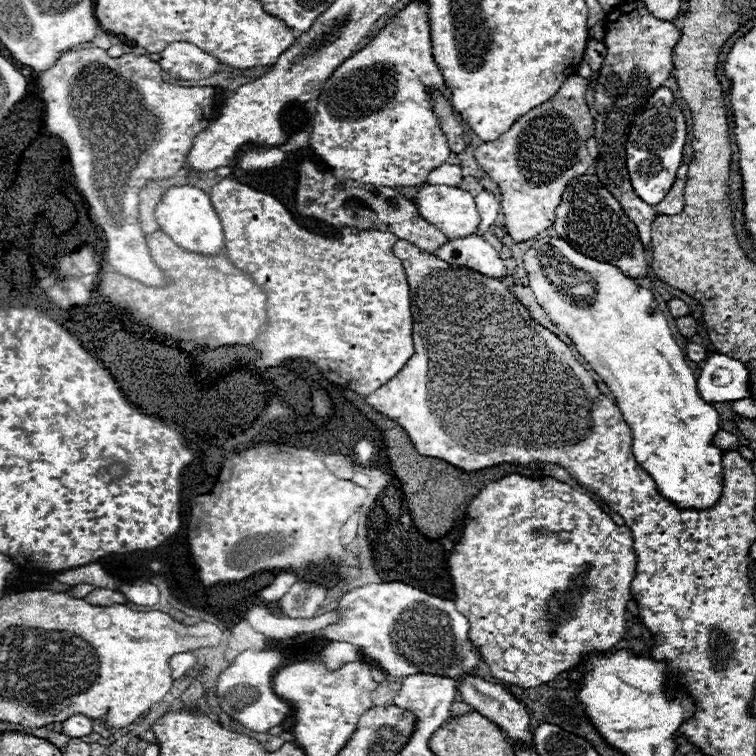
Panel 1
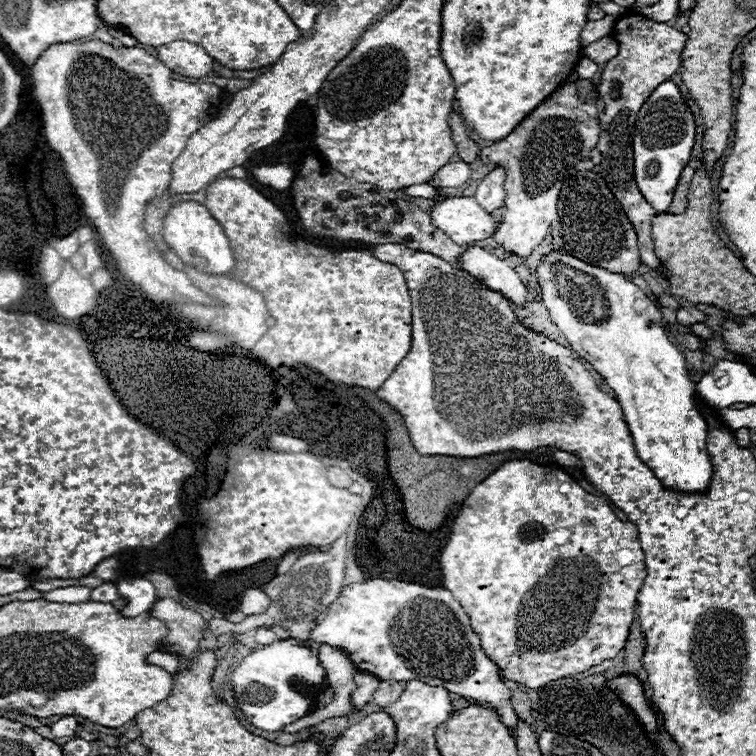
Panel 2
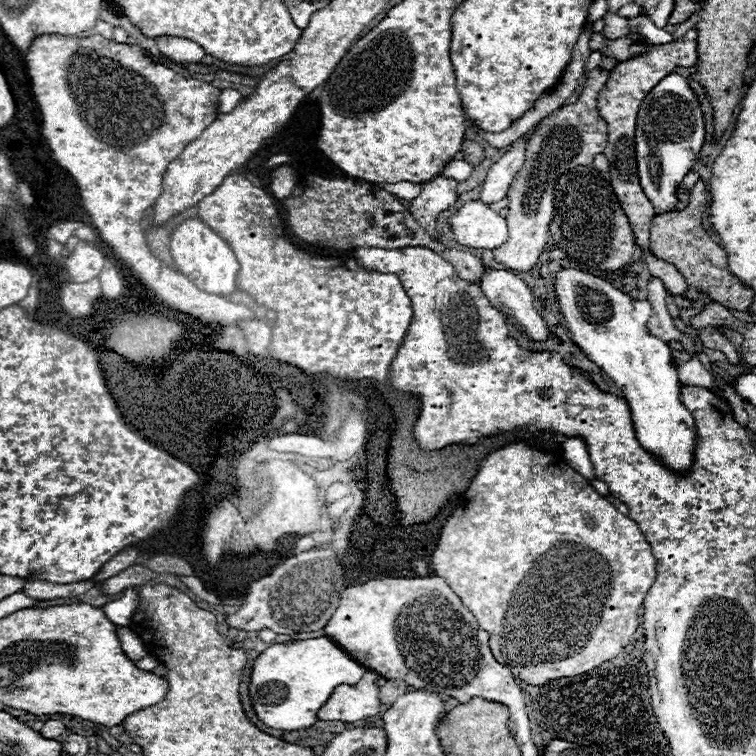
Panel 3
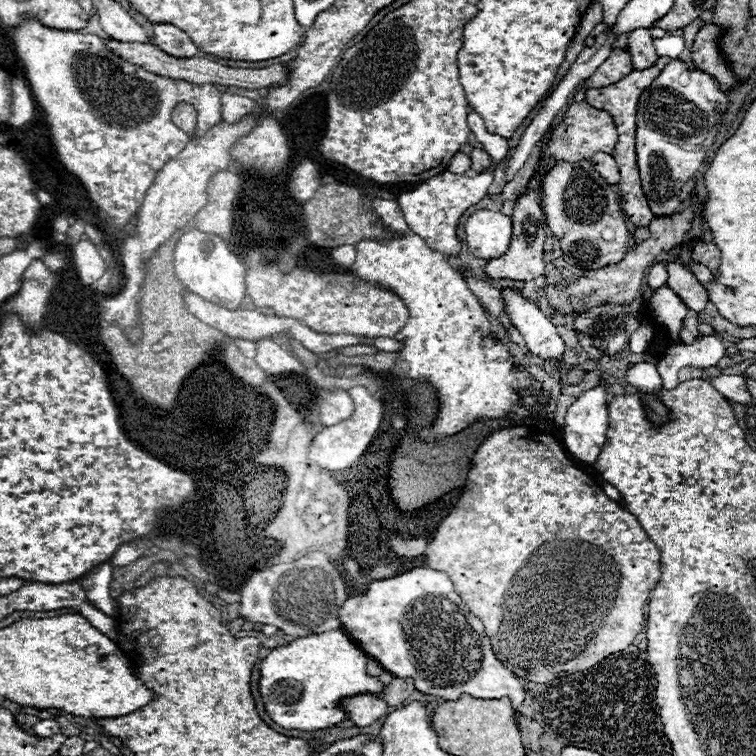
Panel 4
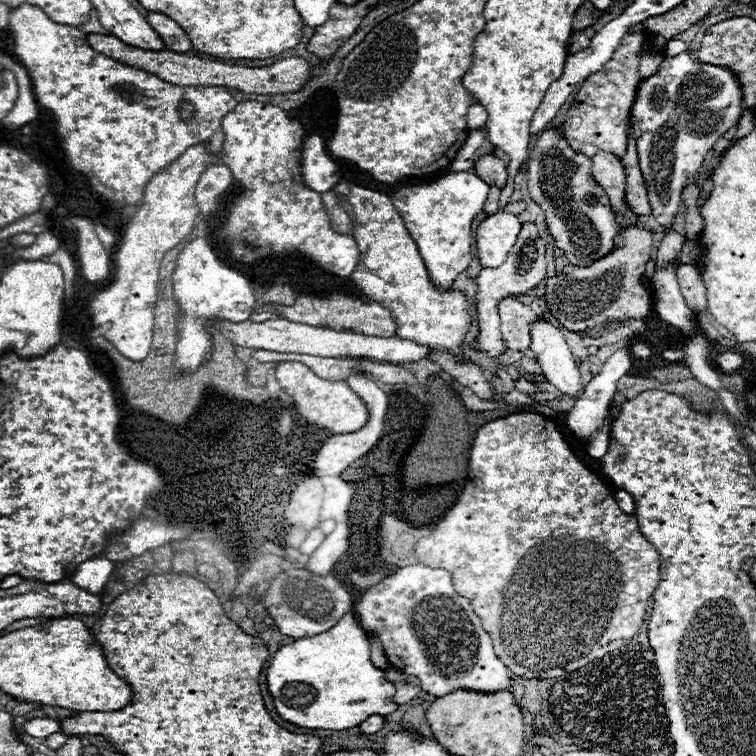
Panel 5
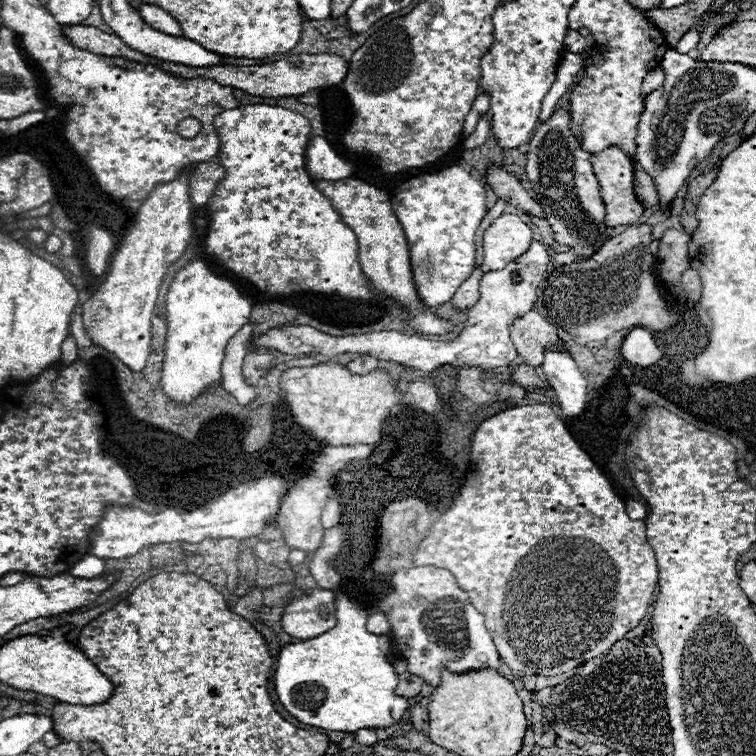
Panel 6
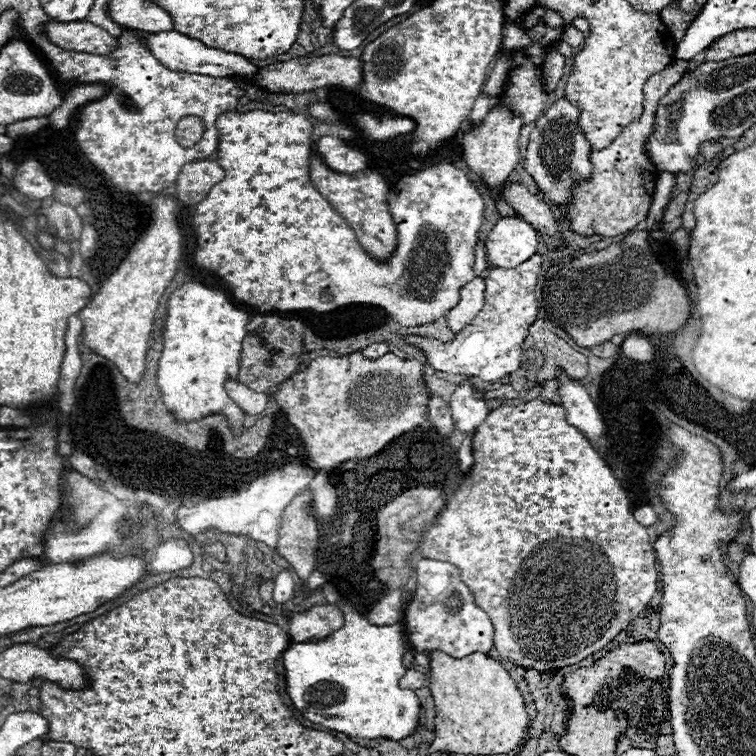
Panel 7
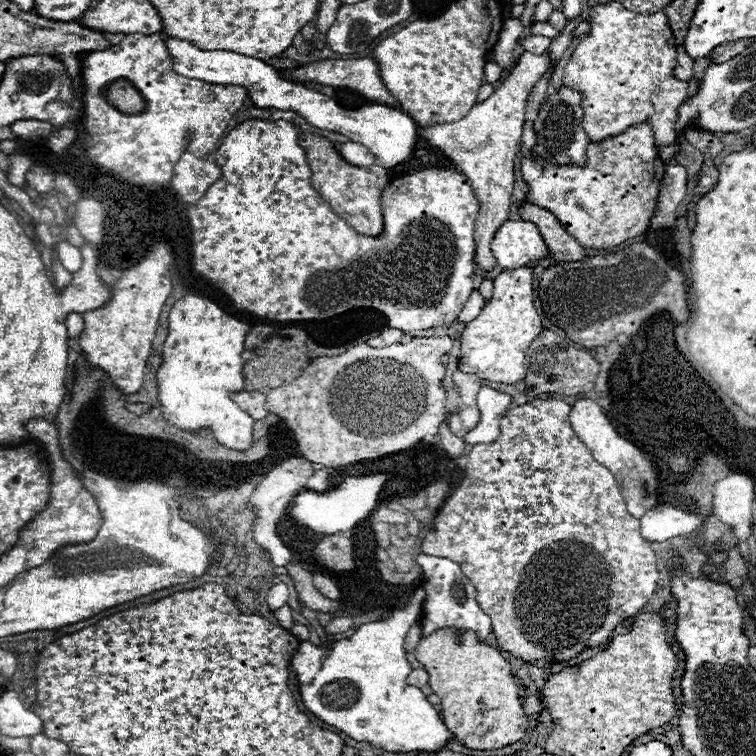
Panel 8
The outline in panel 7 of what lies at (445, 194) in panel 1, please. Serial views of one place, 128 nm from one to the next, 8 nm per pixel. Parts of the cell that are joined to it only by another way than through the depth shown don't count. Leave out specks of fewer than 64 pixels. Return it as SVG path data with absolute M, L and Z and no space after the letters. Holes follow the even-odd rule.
M500 218L486 238L488 260L498 268L512 268L538 250L536 230L522 218Z

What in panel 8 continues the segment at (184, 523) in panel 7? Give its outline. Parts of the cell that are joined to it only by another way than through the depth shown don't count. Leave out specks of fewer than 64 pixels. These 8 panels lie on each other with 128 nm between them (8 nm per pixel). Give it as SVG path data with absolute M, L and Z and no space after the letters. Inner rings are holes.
M288 458L284 460L282 464L278 464L276 468L272 468L266 478L254 488L250 500L248 500L248 506L254 510L256 514L256 520L254 520L254 526L252 526L252 534L254 534L254 540L256 544L260 544L268 554L270 554L270 560L274 566L286 566L290 560L292 560L292 554L290 550L284 546L284 542L280 540L276 528L278 528L278 522L280 518L286 514L290 502L294 500L294 496L298 492L302 492L306 488L306 482L308 478L314 474L314 468L312 468L312 462L304 460L304 458Z

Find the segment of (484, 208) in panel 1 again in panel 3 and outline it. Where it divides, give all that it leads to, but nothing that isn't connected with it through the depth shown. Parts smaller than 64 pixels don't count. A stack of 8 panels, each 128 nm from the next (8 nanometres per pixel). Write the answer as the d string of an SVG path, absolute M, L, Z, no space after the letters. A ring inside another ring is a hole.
M528 136L514 142L512 148L496 164L492 164L488 168L488 176L480 190L480 202L494 204L506 196L514 174L520 170L522 162L524 162L524 144L526 142L528 142Z

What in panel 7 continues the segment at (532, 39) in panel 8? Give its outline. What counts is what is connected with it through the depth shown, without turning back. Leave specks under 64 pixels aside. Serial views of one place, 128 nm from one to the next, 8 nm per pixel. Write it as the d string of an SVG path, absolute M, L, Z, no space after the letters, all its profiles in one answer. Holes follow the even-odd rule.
M506 23L502 35L502 48L517 50L522 46L528 45L528 36L523 29L518 28L513 23ZM552 48L546 54L546 64L544 64L544 86L546 86L546 92L556 90L556 86L558 86L558 82L562 78L562 70L564 70L564 56Z

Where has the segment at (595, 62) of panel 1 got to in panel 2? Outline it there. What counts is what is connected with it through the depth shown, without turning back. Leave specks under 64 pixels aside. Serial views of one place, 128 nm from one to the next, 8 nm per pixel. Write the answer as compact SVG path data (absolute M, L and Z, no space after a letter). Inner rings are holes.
M606 36L594 44L588 44L584 48L584 56L596 64L606 64L610 58L616 56L616 42L612 40L612 36Z

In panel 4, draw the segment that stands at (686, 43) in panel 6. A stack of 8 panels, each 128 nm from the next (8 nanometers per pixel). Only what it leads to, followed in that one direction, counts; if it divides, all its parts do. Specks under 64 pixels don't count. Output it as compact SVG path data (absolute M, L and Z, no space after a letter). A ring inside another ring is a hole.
M662 36L662 38L656 38L654 40L654 48L660 56L670 56L670 58L678 58L680 52L686 48L684 40L680 36Z

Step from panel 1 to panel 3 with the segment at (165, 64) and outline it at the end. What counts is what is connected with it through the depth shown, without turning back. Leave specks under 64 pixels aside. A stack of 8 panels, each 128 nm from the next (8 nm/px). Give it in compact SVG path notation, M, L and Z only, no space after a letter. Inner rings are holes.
M160 36L158 40L158 50L162 56L174 60L174 62L184 62L184 64L202 64L206 52L200 48L196 42L188 38L178 38L178 36Z

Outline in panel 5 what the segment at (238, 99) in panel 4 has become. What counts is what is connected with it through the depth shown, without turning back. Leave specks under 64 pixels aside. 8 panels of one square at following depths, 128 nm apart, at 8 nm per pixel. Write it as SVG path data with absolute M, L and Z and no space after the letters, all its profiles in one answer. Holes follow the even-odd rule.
M244 100L222 118L222 130L226 136L220 160L244 188L228 208L224 226L216 232L216 238L234 246L236 256L232 258L242 264L252 264L270 254L302 254L322 270L348 278L358 262L358 246L352 236L330 230L320 194L302 184L302 126L290 120L278 106Z

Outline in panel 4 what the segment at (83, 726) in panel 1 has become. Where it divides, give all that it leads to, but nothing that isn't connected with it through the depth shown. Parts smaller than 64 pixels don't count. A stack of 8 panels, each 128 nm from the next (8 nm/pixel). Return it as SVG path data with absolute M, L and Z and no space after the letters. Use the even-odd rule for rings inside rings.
M40 720L38 724L34 724L34 732L40 738L48 738L48 736L60 734L60 726L56 720Z

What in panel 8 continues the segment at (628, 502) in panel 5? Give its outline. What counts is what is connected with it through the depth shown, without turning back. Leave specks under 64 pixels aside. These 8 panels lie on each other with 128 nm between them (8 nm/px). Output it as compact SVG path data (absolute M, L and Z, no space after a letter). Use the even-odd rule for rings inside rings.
M656 506L640 518L642 534L650 542L664 542L672 536L688 534L694 528L698 528L700 522L702 520L696 518L694 514L690 516L688 512L678 510L674 506Z

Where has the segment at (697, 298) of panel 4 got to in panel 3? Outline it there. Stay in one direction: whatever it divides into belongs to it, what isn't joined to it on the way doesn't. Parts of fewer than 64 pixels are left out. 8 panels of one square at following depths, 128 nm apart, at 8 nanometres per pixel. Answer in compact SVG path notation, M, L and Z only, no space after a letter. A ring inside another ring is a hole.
M688 30L684 38L676 38L668 44L648 44L646 52L632 56L630 60L618 62L608 76L608 82L604 84L602 92L598 94L598 110L600 110L600 118L608 124L608 146L604 148L604 156L610 162L610 184L614 188L614 194L618 198L618 202L622 204L624 214L630 220L630 226L634 230L636 236L636 244L644 250L646 256L646 264L648 264L648 272L650 276L656 276L662 280L664 288L670 294L682 296L682 292L686 290L686 280L682 278L682 274L670 264L664 262L660 258L656 258L650 252L650 222L656 216L650 200L644 196L640 182L638 182L638 170L636 170L636 150L634 150L634 130L636 130L636 114L638 108L642 104L642 100L646 98L646 94L656 86L656 82L660 82L664 78L664 74L674 72L678 66L682 68L690 68L696 64L696 32Z

